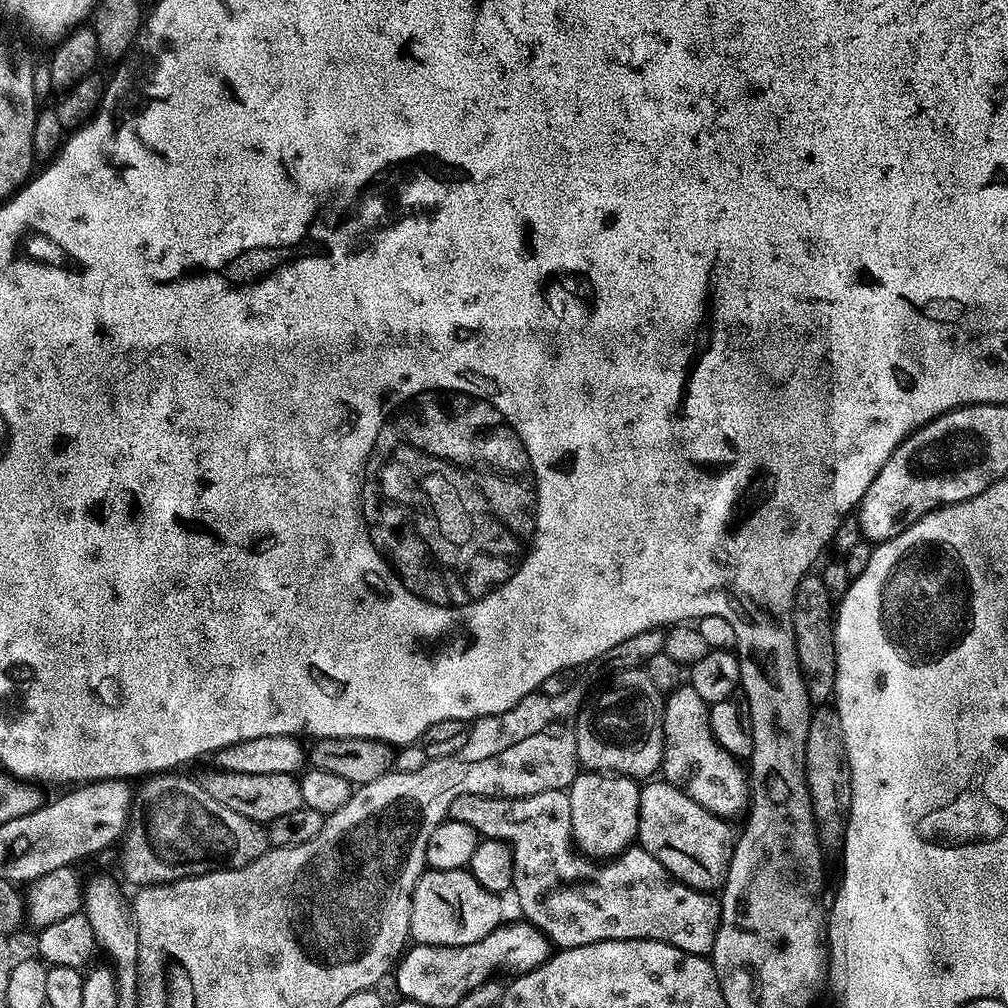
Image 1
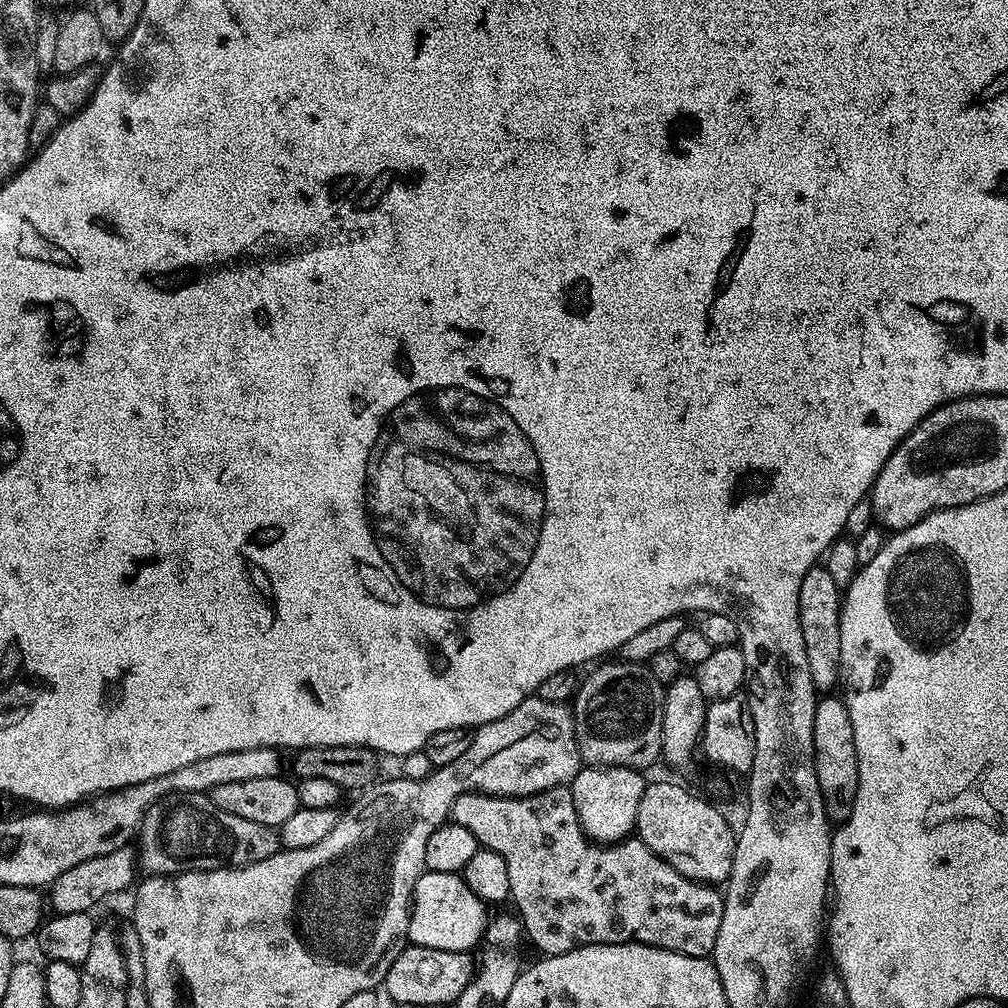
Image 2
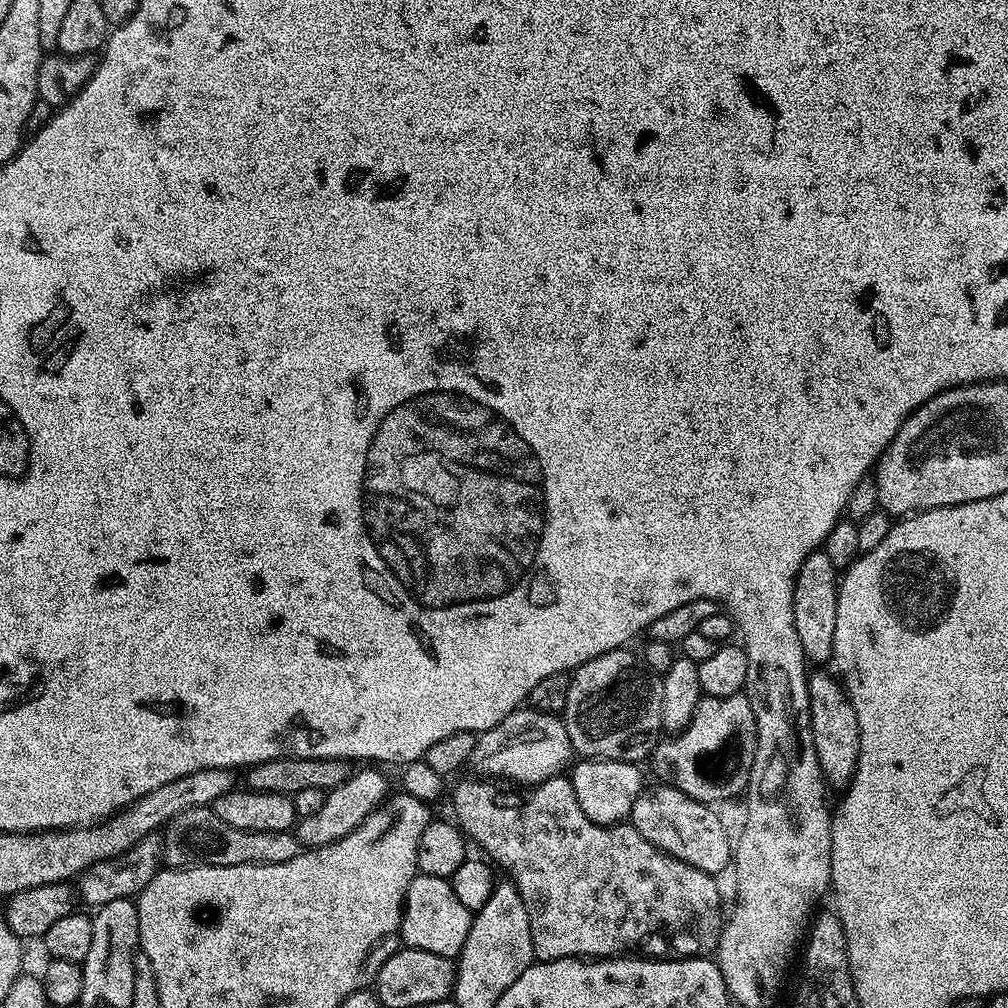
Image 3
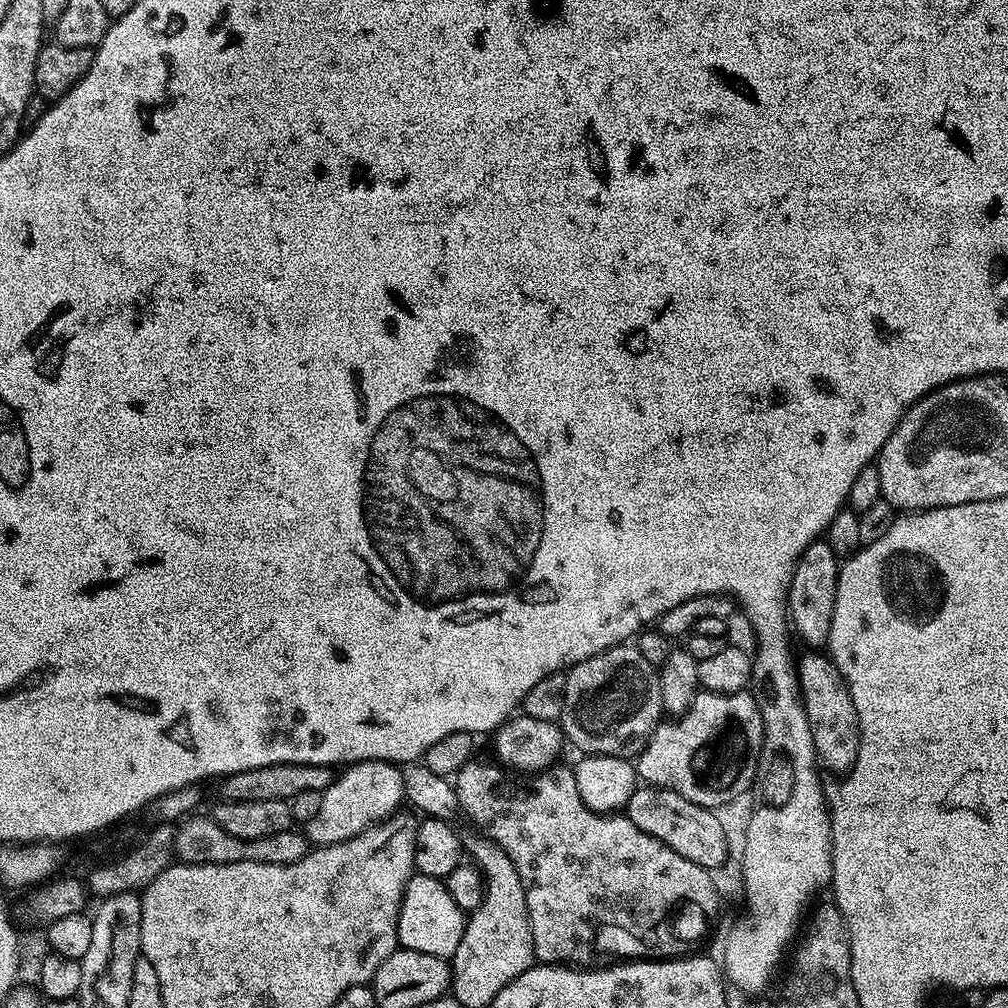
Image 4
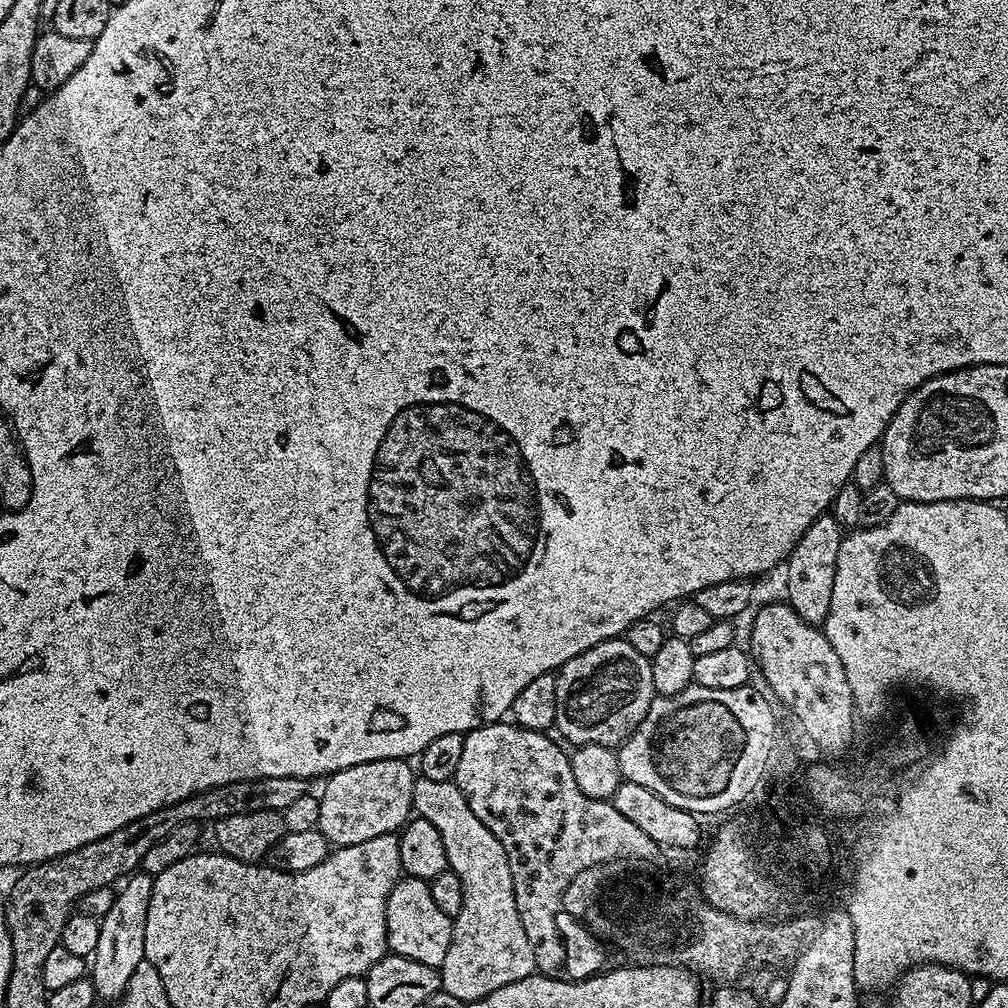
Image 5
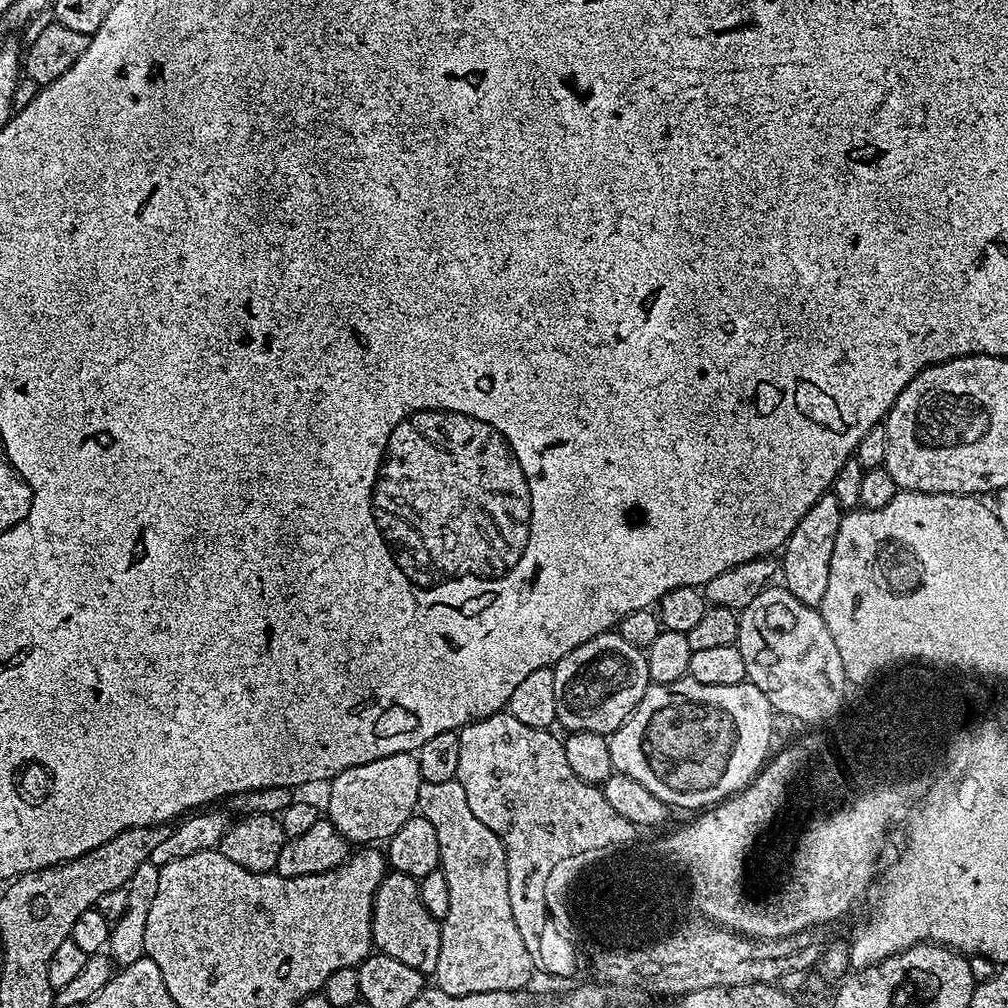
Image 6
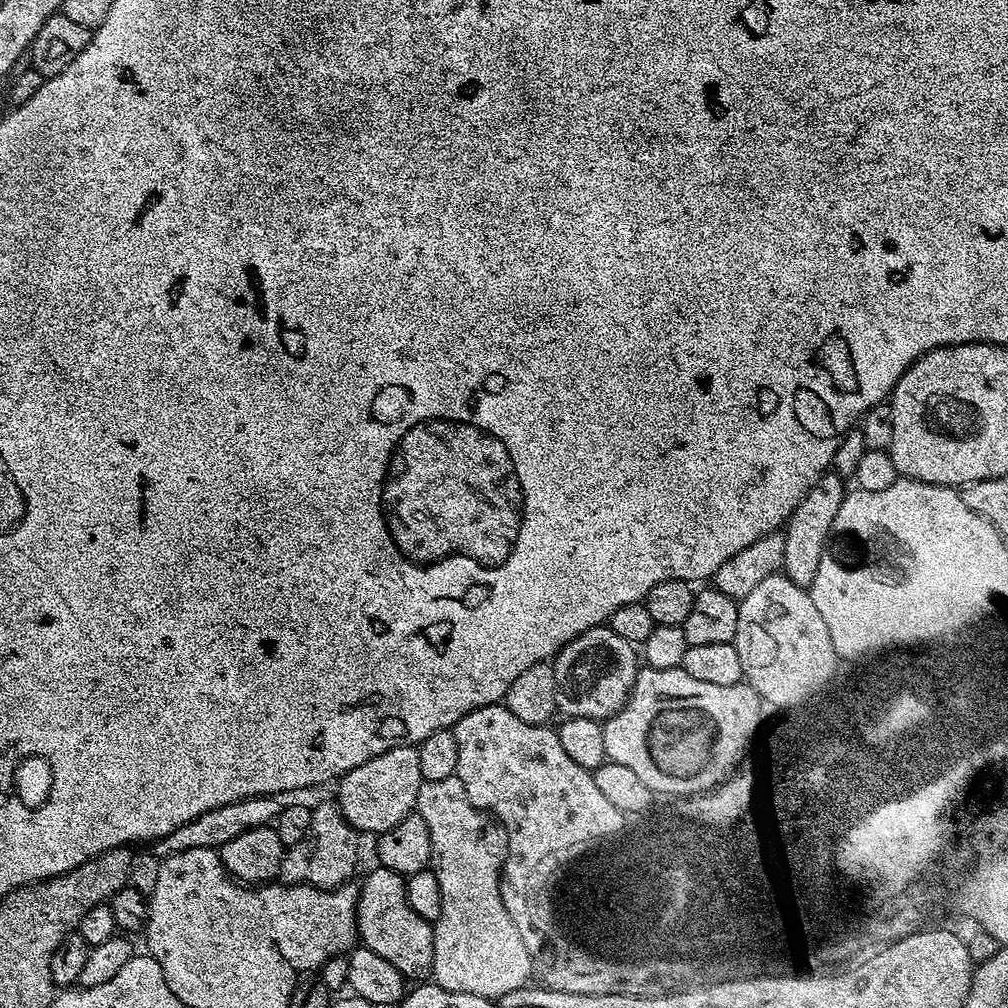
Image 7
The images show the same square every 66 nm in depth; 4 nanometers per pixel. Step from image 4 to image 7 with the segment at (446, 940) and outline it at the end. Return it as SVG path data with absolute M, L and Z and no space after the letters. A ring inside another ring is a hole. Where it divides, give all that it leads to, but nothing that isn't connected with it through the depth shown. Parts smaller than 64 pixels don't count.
M373 867L374 870L361 885L357 904L358 940L378 958L386 958L394 970L404 975L405 981L420 982L431 977L434 962L433 925L423 920L410 906L405 877L389 868Z

